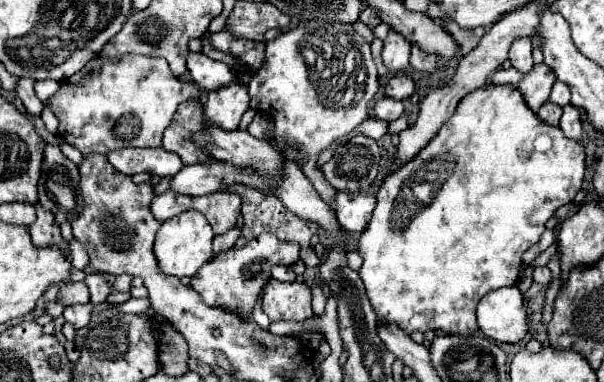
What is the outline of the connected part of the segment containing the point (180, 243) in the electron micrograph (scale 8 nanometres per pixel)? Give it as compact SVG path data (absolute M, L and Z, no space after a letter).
M183 212L179 216L165 220L157 232L155 248L153 248L161 272L169 274L169 276L177 276L177 278L193 276L201 264L211 260L213 236L215 234L211 232L211 226L207 224L207 220L201 212Z

